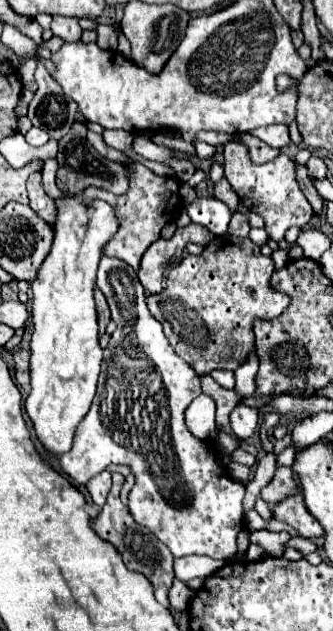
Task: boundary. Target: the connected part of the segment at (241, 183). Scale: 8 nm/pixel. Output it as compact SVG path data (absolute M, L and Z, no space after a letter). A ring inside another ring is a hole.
M234 141L224 145L224 159L226 159L224 161L226 179L230 181L230 185L238 193L238 197L244 201L244 205L250 211L258 213L266 221L266 231L274 241L282 241L286 229L292 227L292 225L298 225L298 227L308 225L314 211L312 211L310 203L306 201L306 197L302 195L302 191L296 183L294 161L292 159L288 159L284 153L280 153L270 163L254 165L248 159L248 153L244 151L244 145L234 143Z

